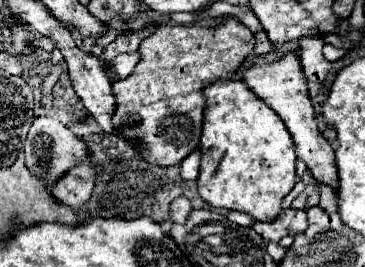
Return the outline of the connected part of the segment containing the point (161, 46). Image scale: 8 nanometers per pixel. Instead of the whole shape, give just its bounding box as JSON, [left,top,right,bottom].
[104,16,254,166]

